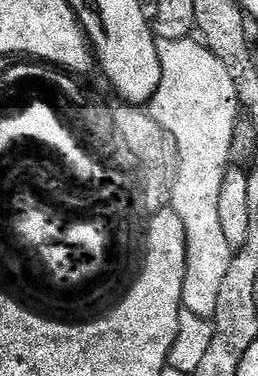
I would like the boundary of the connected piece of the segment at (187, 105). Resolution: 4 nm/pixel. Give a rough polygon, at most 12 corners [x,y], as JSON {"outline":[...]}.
{"outline":[[189,36],[159,40],[146,109],[178,144],[182,306],[216,317],[238,92]]}

